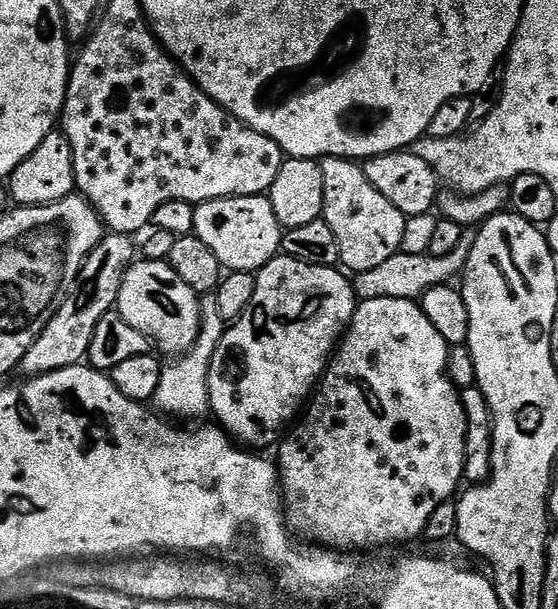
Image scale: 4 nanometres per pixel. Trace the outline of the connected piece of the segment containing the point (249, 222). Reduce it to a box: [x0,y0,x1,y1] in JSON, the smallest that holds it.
[194,195,282,273]

